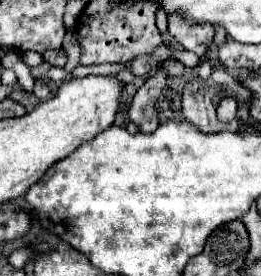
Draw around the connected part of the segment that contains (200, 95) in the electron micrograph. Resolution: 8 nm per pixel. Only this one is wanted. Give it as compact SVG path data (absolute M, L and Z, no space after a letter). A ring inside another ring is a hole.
M214 71L210 79L194 77L188 81L182 93L182 113L188 123L192 123L202 133L220 133L220 131L240 131L238 121L220 123L216 115L216 105L222 97L232 95L232 91L244 91L238 81L226 71Z

